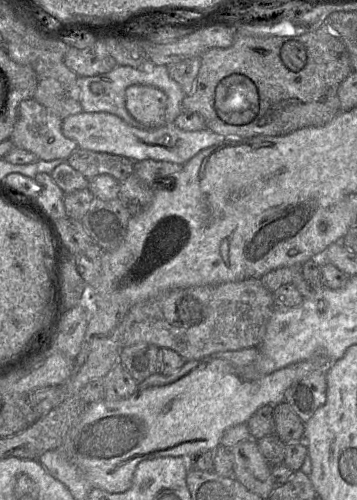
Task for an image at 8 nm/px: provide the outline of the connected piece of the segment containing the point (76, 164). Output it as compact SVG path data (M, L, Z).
M77 149L65 161L87 180L101 174L108 174L117 181L123 181L134 173L134 161L123 156Z

